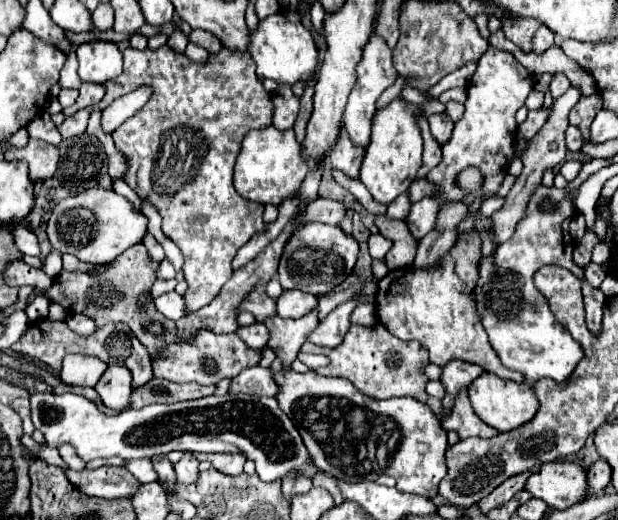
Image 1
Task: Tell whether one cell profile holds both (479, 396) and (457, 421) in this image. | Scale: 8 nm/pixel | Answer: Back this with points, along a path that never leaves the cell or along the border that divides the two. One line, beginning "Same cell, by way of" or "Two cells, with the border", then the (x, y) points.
Two cells, with the border (468, 388), (469, 399), (474, 412), (488, 426), (493, 426), (501, 433)

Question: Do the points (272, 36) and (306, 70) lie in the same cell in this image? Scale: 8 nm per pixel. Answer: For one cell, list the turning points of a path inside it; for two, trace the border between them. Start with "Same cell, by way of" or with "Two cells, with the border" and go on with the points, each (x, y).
Same cell, by way of (302, 68)

